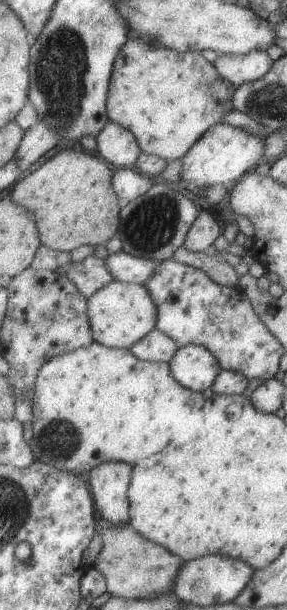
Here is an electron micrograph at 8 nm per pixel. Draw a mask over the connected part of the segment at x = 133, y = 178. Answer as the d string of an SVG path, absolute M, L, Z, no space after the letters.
M136 167L116 168L115 170L113 186L123 204L138 199L153 185L151 177L144 175Z

